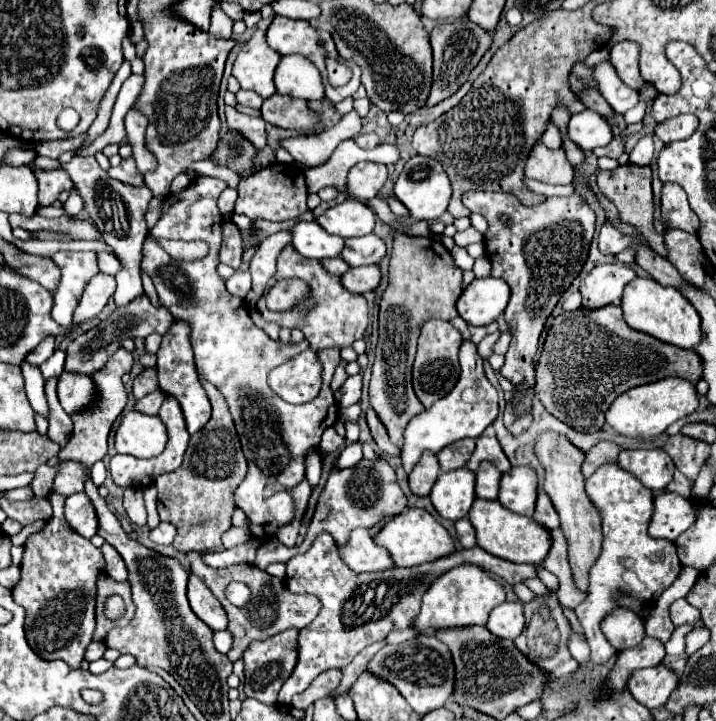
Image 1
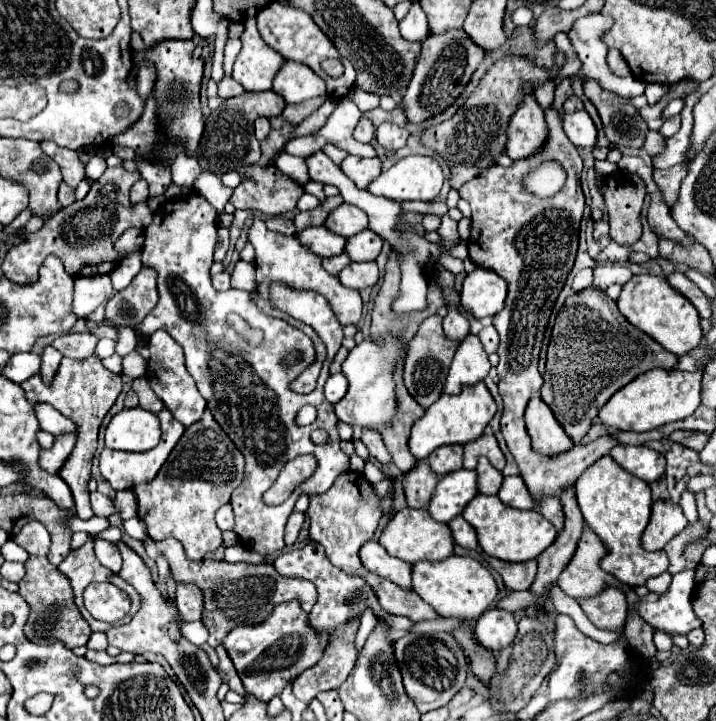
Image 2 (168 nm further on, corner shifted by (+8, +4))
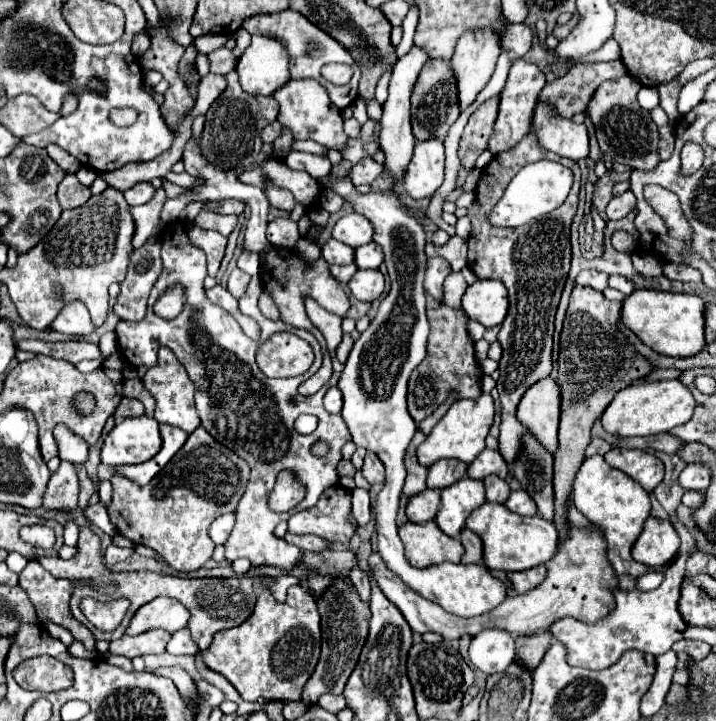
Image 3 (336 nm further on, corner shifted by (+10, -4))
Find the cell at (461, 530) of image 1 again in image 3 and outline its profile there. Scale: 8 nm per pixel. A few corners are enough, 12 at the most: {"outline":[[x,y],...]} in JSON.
{"outline":[[470,529],[460,539],[462,563],[482,563],[482,539]]}

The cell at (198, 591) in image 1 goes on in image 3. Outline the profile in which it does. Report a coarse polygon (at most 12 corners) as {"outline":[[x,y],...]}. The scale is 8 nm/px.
{"outline":[[156,597],[136,611],[126,635],[164,629],[174,635],[190,613],[180,601]]}

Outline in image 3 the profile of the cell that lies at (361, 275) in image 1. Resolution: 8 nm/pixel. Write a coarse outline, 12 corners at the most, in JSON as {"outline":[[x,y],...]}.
{"outline":[[358,269],[348,287],[358,301],[384,293],[378,269]]}

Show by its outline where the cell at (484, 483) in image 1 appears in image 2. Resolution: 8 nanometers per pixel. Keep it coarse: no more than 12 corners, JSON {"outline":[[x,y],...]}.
{"outline":[[486,457],[478,459],[478,491],[496,495],[504,475]]}

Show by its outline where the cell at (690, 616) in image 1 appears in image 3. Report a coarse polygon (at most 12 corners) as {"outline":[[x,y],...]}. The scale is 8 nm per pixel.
{"outline":[[650,571],[638,579],[638,589],[660,587],[662,573]]}

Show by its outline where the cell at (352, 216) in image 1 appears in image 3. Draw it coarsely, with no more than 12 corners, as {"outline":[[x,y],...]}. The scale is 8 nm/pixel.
{"outline":[[360,213],[342,217],[332,231],[354,249],[370,243],[374,225]]}

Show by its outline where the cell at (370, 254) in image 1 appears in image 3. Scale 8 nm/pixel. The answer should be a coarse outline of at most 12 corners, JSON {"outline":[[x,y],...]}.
{"outline":[[376,243],[356,249],[358,269],[378,269],[384,253]]}

